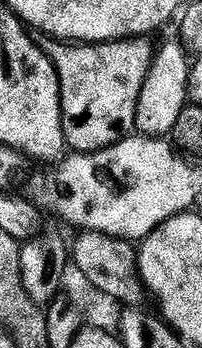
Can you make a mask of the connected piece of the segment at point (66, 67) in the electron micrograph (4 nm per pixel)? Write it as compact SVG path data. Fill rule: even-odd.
M47 38L41 47L59 76L61 102L77 104L77 94L141 94L153 59L151 42L147 38L83 43Z

